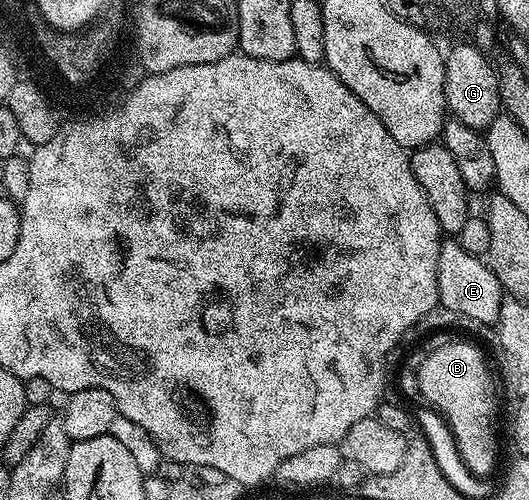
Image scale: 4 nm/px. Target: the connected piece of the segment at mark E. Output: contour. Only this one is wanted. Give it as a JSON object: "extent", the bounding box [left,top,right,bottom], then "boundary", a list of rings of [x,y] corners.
{"extent":[437,237,505,325],"boundary":[[[455,237],[444,238],[439,249],[437,293],[440,307],[453,309],[453,313],[461,313],[461,317],[469,317],[472,325],[498,324],[499,314],[505,302],[505,292],[493,269],[480,256],[470,255]]]}

